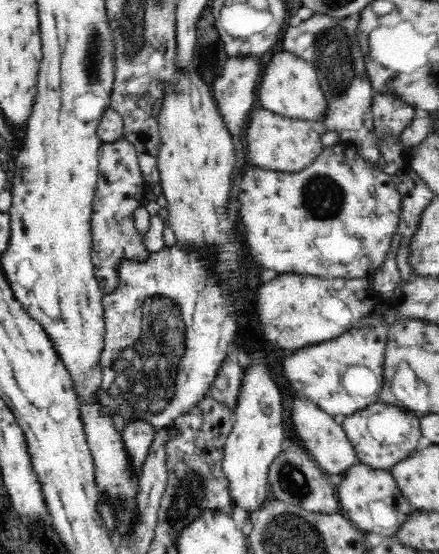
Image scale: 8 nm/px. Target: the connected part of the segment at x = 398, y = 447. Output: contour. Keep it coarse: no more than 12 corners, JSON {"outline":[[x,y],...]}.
{"outline":[[370,404],[342,422],[364,465],[392,469],[418,449],[413,411]]}

